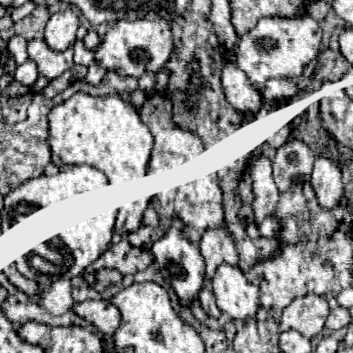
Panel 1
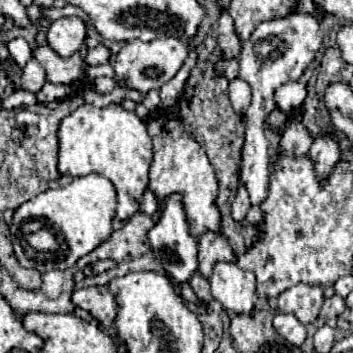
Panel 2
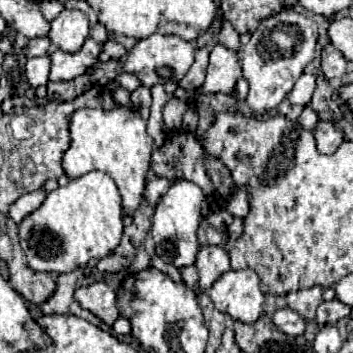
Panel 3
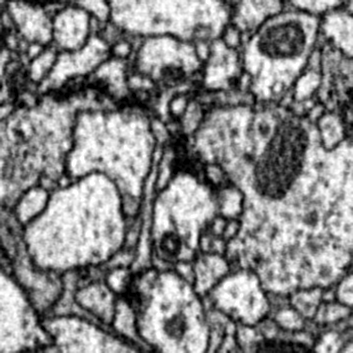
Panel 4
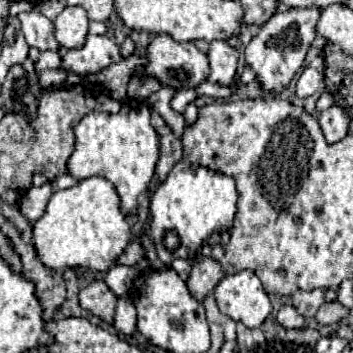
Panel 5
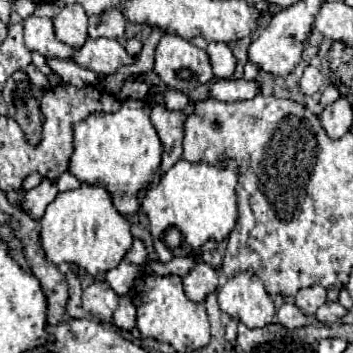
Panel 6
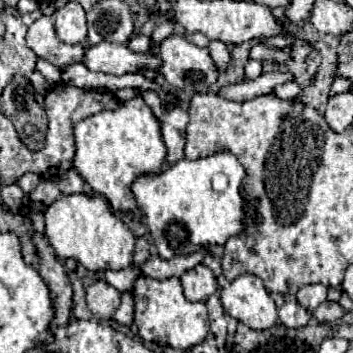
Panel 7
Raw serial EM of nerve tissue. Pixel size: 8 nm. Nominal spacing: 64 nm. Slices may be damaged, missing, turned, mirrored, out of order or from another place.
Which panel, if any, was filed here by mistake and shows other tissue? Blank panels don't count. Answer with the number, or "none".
none

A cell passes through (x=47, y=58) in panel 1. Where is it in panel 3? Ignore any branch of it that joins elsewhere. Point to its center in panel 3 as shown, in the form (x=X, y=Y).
(x=65, y=66)

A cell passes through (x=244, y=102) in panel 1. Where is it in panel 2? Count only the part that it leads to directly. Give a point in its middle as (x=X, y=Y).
(x=241, y=92)

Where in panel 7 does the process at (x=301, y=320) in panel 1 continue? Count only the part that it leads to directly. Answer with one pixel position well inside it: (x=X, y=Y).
(x=311, y=296)

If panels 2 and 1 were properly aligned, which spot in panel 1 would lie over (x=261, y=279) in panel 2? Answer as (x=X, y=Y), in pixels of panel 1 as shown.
(x=266, y=291)

